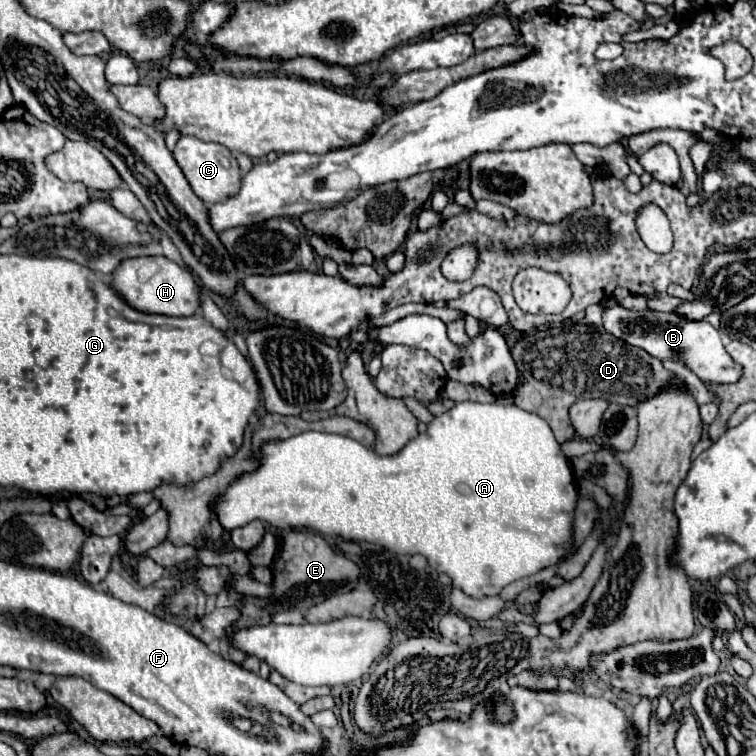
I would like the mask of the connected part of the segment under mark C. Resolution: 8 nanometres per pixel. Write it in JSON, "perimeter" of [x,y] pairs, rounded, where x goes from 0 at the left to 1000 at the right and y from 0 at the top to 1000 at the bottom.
{"perimeter":[[[241,180],[228,204],[235,220],[241,222],[243,233],[249,235],[257,257],[265,265],[270,265],[272,272],[283,272],[283,267],[296,267],[299,262],[304,262],[304,257],[315,257],[315,241],[320,241],[320,228],[315,212],[299,193],[283,188],[267,188],[257,180]]]}

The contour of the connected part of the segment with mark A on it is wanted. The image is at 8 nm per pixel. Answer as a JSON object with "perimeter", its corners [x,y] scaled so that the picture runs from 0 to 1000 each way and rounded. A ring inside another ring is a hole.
{"perimeter":[[[606,532],[601,540],[587,545],[585,550],[577,550],[561,574],[553,574],[548,582],[542,582],[529,598],[519,603],[503,603],[492,593],[479,590],[476,585],[450,577],[450,574],[434,574],[434,571],[399,571],[394,577],[386,577],[373,585],[354,585],[347,590],[347,606],[341,622],[323,627],[317,635],[302,643],[302,648],[288,659],[283,667],[283,680],[294,690],[299,701],[320,698],[331,693],[333,688],[347,688],[368,701],[381,698],[410,698],[423,706],[434,709],[452,709],[455,714],[466,717],[492,717],[511,728],[519,728],[524,733],[558,733],[566,738],[569,749],[582,759],[593,759],[603,778],[614,780],[624,791],[640,791],[640,788],[656,788],[661,786],[664,775],[672,775],[680,767],[688,767],[693,762],[709,759],[712,754],[730,749],[741,743],[749,735],[749,728],[754,725],[754,696],[759,683],[759,667],[762,667],[762,640],[757,632],[754,614],[749,603],[741,595],[741,587],[735,585],[728,563],[704,545],[696,545],[677,537],[664,537],[659,532],[638,534],[638,532]]]}

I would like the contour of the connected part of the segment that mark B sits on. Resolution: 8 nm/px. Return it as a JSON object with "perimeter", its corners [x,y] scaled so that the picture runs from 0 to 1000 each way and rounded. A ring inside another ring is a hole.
{"perimeter":[[[810,405],[796,415],[799,437],[815,447],[854,463],[873,476],[892,476],[907,481],[926,503],[937,505],[974,505],[981,495],[979,484],[968,479],[958,463],[952,439],[937,423],[913,423],[889,413],[865,410],[828,410],[825,405]]]}

